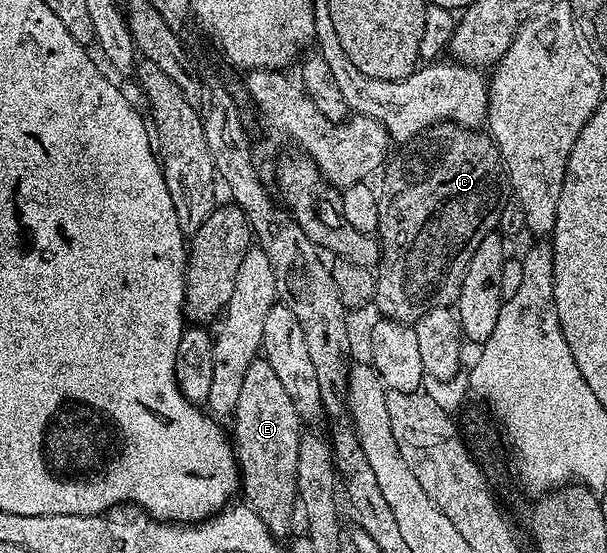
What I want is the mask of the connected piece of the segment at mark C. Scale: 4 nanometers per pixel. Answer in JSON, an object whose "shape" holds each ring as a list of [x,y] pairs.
{"shape":[[[435,123],[419,135],[407,140],[386,164],[383,188],[378,188],[379,229],[381,244],[379,266],[375,277],[374,306],[385,319],[415,324],[434,307],[458,304],[461,281],[469,269],[469,257],[477,253],[477,245],[496,230],[503,206],[509,203],[509,184],[503,159],[497,145],[486,130],[462,127],[460,123]]]}

